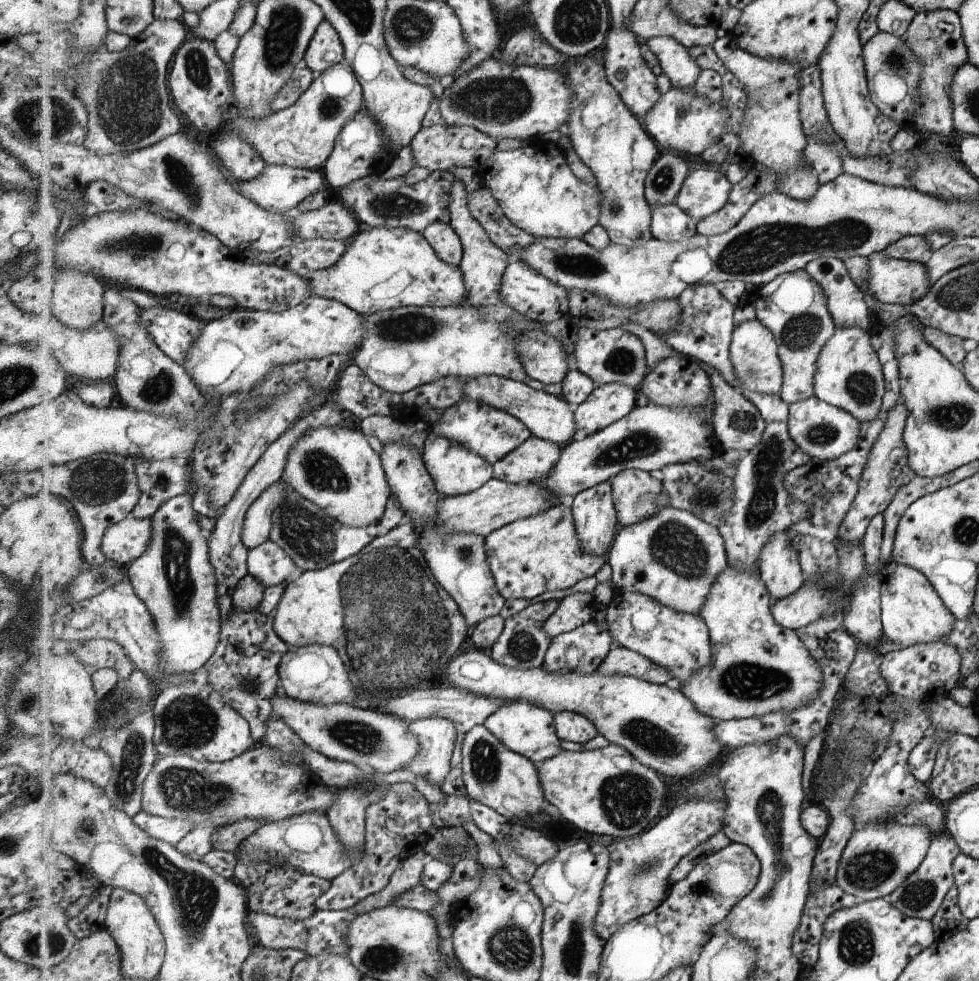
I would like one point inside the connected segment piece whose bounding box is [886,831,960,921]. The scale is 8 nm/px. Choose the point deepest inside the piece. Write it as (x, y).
(921, 895)

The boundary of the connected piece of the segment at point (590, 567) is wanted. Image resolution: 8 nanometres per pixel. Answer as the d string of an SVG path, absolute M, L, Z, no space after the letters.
M561 503L492 532L485 546L497 588L507 601L533 600L546 592L573 588L580 580L594 577L609 560L609 553L593 556L585 552L577 534L573 508Z

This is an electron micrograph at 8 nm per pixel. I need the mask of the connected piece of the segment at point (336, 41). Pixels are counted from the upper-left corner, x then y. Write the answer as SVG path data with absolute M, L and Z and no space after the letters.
M325 19L307 49L303 63L318 75L343 60L344 46L340 34L333 24Z

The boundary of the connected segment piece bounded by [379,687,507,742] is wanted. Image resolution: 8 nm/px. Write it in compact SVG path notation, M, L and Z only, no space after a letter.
M437 688L432 689L413 689L407 694L389 698L385 702L385 706L379 706L380 710L393 714L401 720L415 721L425 718L425 716L443 716L447 720L451 720L456 724L459 730L459 740L464 741L465 735L475 728L475 726L483 725L484 722L495 714L507 702L503 698L487 698L487 696L477 696L471 694L463 688Z

